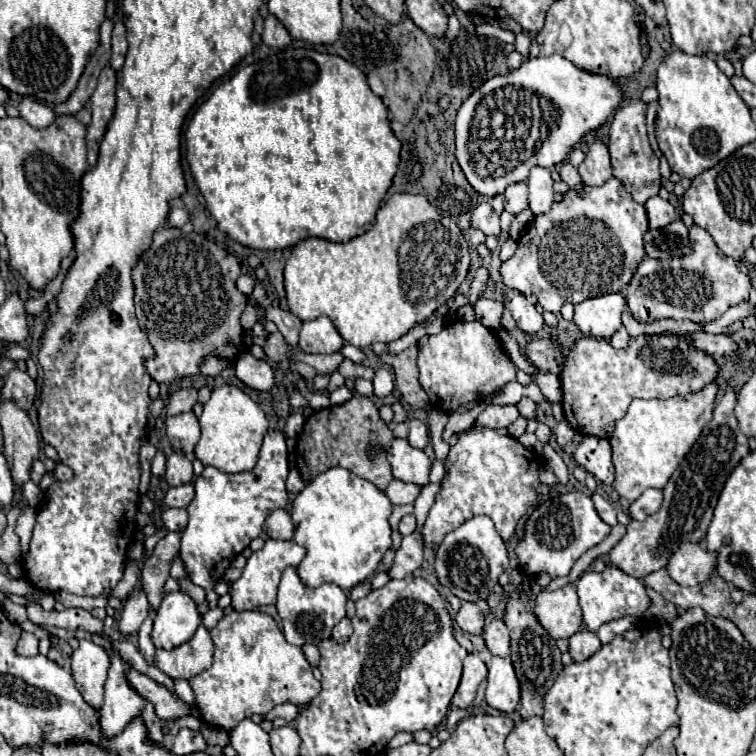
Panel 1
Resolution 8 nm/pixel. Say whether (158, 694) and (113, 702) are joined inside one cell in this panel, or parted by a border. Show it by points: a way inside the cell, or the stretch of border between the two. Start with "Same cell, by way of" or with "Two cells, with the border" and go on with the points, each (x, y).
Two cells, with the border (131, 666), (124, 673), (128, 685), (130, 685), (130, 687), (133, 687), (138, 692), (138, 695), (141, 695), (147, 702)

